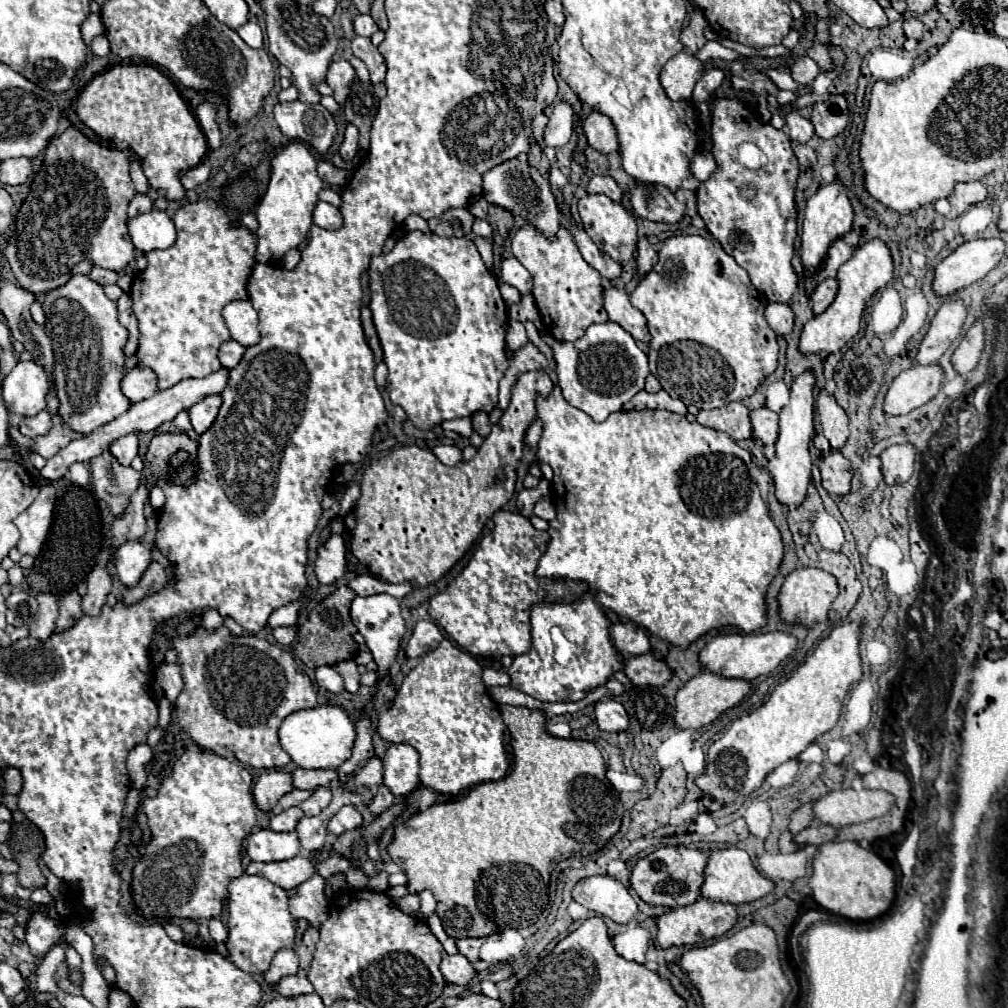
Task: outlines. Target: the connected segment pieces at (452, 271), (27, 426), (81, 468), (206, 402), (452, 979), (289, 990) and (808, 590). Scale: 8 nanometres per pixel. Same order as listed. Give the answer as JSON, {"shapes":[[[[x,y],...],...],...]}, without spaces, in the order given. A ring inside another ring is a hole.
{"shapes":[[[[409,231],[403,239],[399,239],[395,243],[395,247],[389,253],[381,253],[371,257],[371,267],[369,267],[369,277],[371,277],[371,311],[373,311],[373,323],[377,329],[377,335],[381,339],[383,345],[383,361],[389,367],[389,375],[387,375],[387,393],[391,397],[393,405],[403,407],[403,411],[407,413],[409,421],[423,431],[433,429],[435,425],[439,425],[441,421],[447,419],[457,419],[457,417],[467,417],[471,413],[483,411],[483,413],[491,413],[497,401],[497,385],[503,379],[507,367],[509,367],[509,357],[505,355],[505,325],[507,325],[507,303],[503,301],[501,293],[499,293],[499,285],[497,279],[489,273],[489,269],[485,267],[475,243],[467,237],[453,237],[453,239],[445,239],[439,237],[435,233],[421,233],[421,231]]],[[[39,411],[35,417],[25,417],[21,421],[21,433],[29,437],[39,437],[51,429],[51,417],[47,411]]],[[[73,463],[69,467],[69,475],[67,477],[71,479],[73,485],[79,485],[79,487],[87,487],[89,485],[89,479],[91,479],[89,469],[85,467],[85,463]]],[[[211,395],[189,409],[189,417],[191,417],[195,433],[201,435],[201,433],[205,433],[213,425],[221,404],[222,399],[220,395]]],[[[459,953],[443,957],[441,973],[443,973],[447,983],[455,983],[455,985],[467,985],[477,975],[475,969],[471,967],[471,963],[463,955],[459,955]]],[[[285,977],[283,981],[279,981],[277,985],[277,993],[283,997],[295,997],[295,995],[303,995],[303,993],[313,993],[313,985],[307,977]]],[[[799,567],[785,577],[785,583],[779,591],[781,617],[785,623],[803,623],[811,627],[827,617],[827,611],[831,609],[831,603],[835,601],[837,593],[839,593],[839,585],[831,573],[817,567]]]]}

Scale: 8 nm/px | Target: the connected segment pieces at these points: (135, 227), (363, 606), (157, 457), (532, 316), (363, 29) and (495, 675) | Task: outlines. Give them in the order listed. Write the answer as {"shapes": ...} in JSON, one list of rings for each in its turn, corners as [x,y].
{"shapes":[[[[151,209],[129,221],[129,235],[133,245],[147,253],[153,249],[167,249],[175,243],[175,225],[171,217],[161,209]]],[[[375,593],[375,595],[367,595],[367,597],[357,595],[351,603],[351,619],[353,619],[355,627],[359,629],[359,633],[365,637],[365,643],[371,649],[373,659],[379,665],[379,669],[377,669],[379,679],[383,679],[385,673],[389,671],[395,655],[397,655],[401,637],[405,633],[405,621],[401,617],[399,601],[387,593]]],[[[165,431],[165,433],[157,433],[145,453],[147,463],[151,465],[151,475],[157,481],[165,481],[171,473],[171,465],[169,459],[177,453],[177,451],[187,451],[187,461],[195,461],[197,457],[197,443],[181,431]]],[[[525,293],[519,303],[509,305],[508,319],[519,320],[523,323],[531,321],[539,330],[544,329],[539,310],[531,293]]],[[[357,15],[353,21],[353,27],[355,27],[355,33],[361,37],[371,37],[379,29],[371,15]]],[[[487,667],[483,671],[483,683],[485,687],[495,687],[495,685],[509,685],[511,679],[509,679],[509,673],[505,667],[501,669],[495,669],[495,667]]]]}

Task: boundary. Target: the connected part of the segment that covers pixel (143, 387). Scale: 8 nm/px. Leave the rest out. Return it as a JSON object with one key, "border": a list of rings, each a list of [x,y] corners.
{"border":[[[135,365],[131,371],[125,373],[121,381],[121,389],[131,399],[131,403],[143,401],[157,391],[157,375],[149,367]]]}

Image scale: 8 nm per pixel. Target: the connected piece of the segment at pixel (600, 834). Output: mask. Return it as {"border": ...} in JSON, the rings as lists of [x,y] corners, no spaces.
{"border":[[[503,705],[501,707],[501,715],[503,715],[505,725],[511,731],[511,747],[513,747],[513,767],[507,773],[507,777],[503,777],[499,781],[479,783],[465,797],[461,797],[457,801],[437,803],[437,805],[431,805],[427,811],[413,815],[407,823],[401,823],[401,825],[395,827],[393,843],[387,849],[389,855],[391,855],[391,859],[407,873],[407,877],[409,877],[409,893],[421,893],[423,889],[429,889],[435,895],[435,899],[437,899],[437,915],[443,921],[443,929],[445,929],[447,935],[451,935],[455,939],[463,939],[463,937],[487,937],[491,933],[497,933],[499,929],[501,931],[503,929],[509,929],[509,927],[511,929],[523,929],[523,927],[533,925],[539,919],[539,915],[543,913],[543,909],[547,907],[547,901],[549,901],[549,897],[547,897],[547,885],[549,885],[549,875],[551,875],[553,867],[559,861],[563,861],[563,859],[599,851],[601,847],[605,847],[605,843],[621,827],[623,805],[619,801],[617,791],[611,787],[611,783],[605,777],[607,765],[605,765],[605,759],[603,759],[601,751],[595,747],[595,743],[591,743],[591,741],[575,741],[575,739],[559,739],[559,737],[549,735],[549,731],[547,731],[547,719],[545,719],[543,711],[539,711],[539,709]]]}

